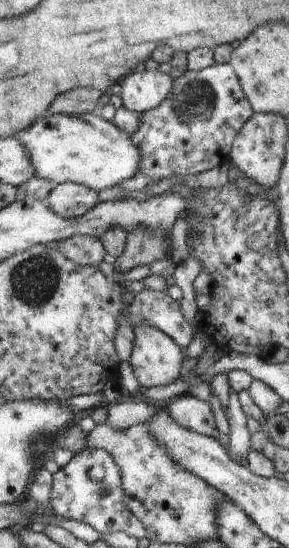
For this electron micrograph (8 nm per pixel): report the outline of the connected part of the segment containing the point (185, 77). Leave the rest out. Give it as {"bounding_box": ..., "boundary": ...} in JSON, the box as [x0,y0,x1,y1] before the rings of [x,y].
{"bounding_box":[132,63,254,181],"boundary":[[[216,63],[200,72],[187,69],[183,75],[174,80],[174,90],[169,93],[169,97],[164,103],[138,115],[141,125],[132,135],[133,143],[139,147],[141,155],[144,157],[141,171],[137,175],[143,174],[153,181],[169,180],[170,177],[177,175],[197,174],[217,165],[229,164],[228,156],[231,155],[232,141],[254,114],[248,98],[240,88],[239,78],[229,64]]]}

